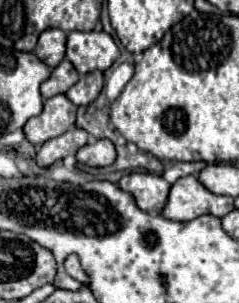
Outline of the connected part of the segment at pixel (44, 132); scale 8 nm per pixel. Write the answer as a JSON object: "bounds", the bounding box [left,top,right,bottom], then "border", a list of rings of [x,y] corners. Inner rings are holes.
{"bounds":[24,96,76,146],"border":[[[52,96],[44,102],[44,110],[24,124],[24,134],[34,146],[68,132],[76,120],[76,106],[64,96]]]}

